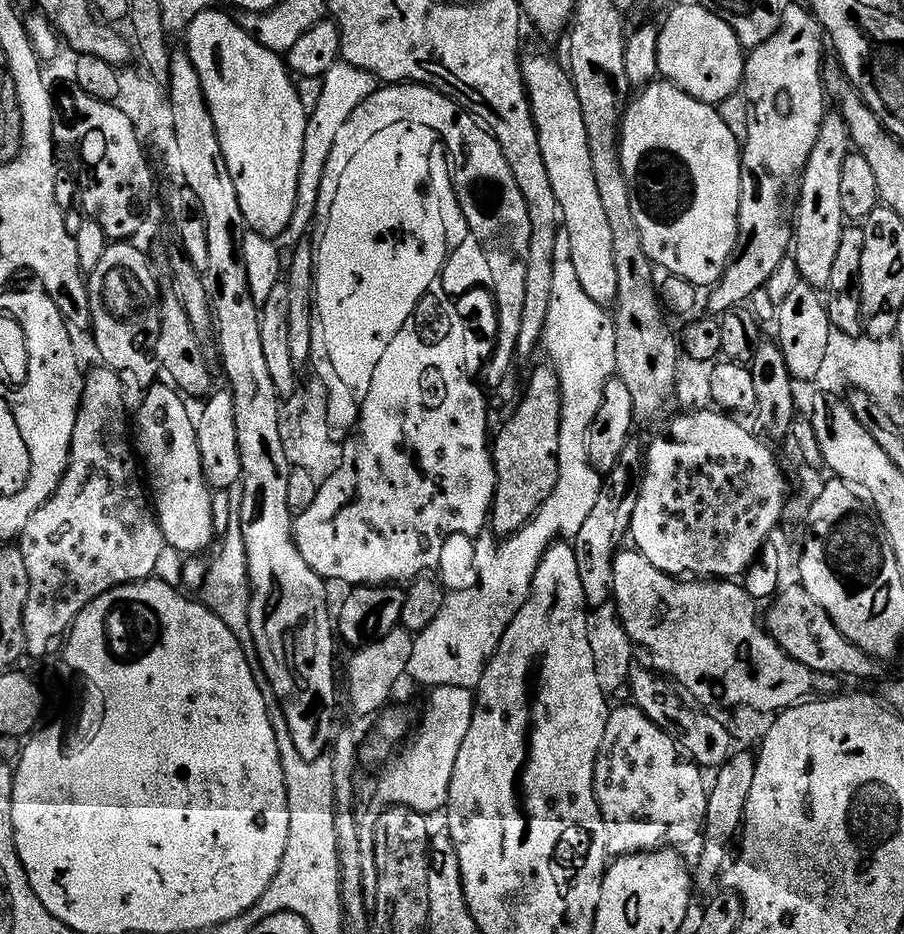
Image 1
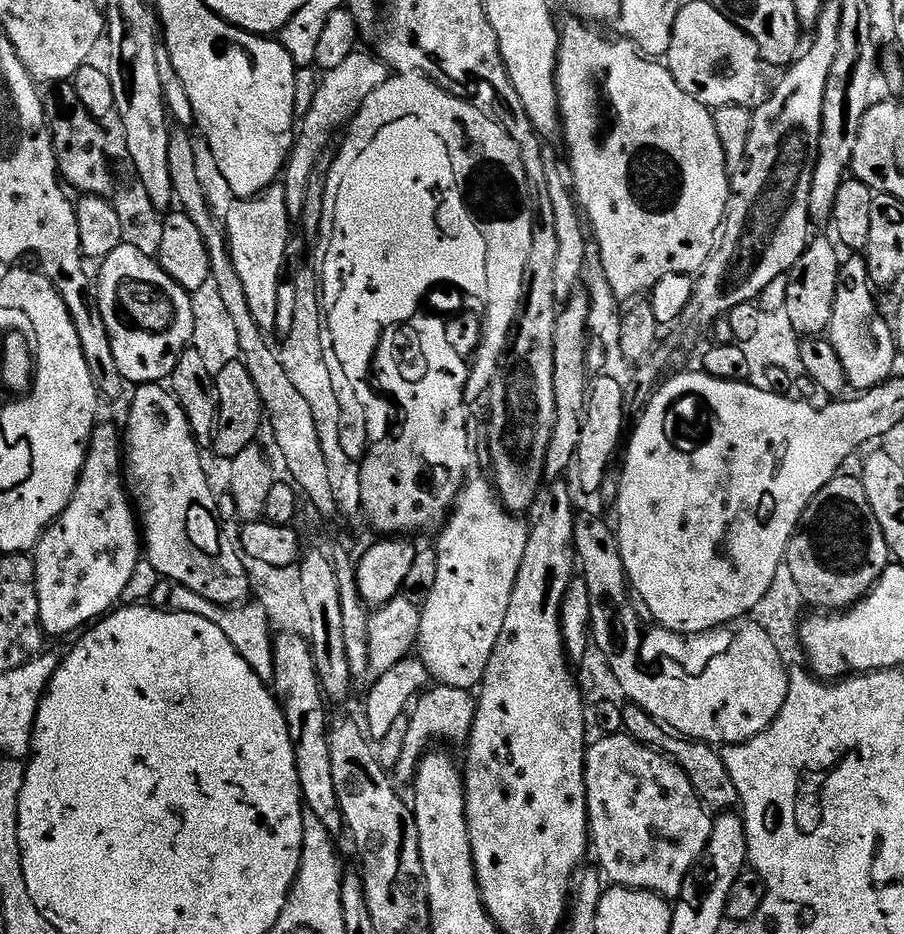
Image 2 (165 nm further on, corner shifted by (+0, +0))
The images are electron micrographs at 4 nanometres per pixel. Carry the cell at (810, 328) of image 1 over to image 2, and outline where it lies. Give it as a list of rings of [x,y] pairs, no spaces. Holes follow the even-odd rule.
[[[813,239],[786,276],[788,285],[784,288],[784,308],[788,311],[792,332],[804,338],[816,338],[827,333],[834,314],[834,294],[838,290],[842,256],[836,253],[837,245],[833,244],[828,240]]]

